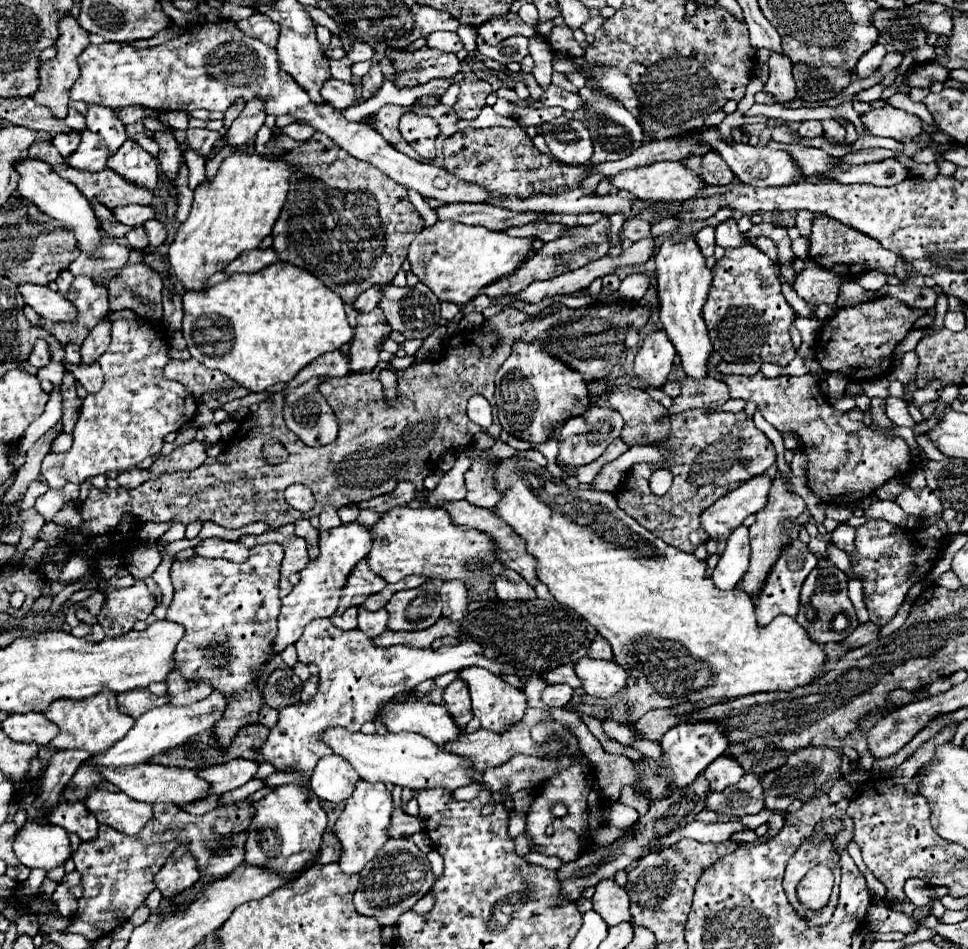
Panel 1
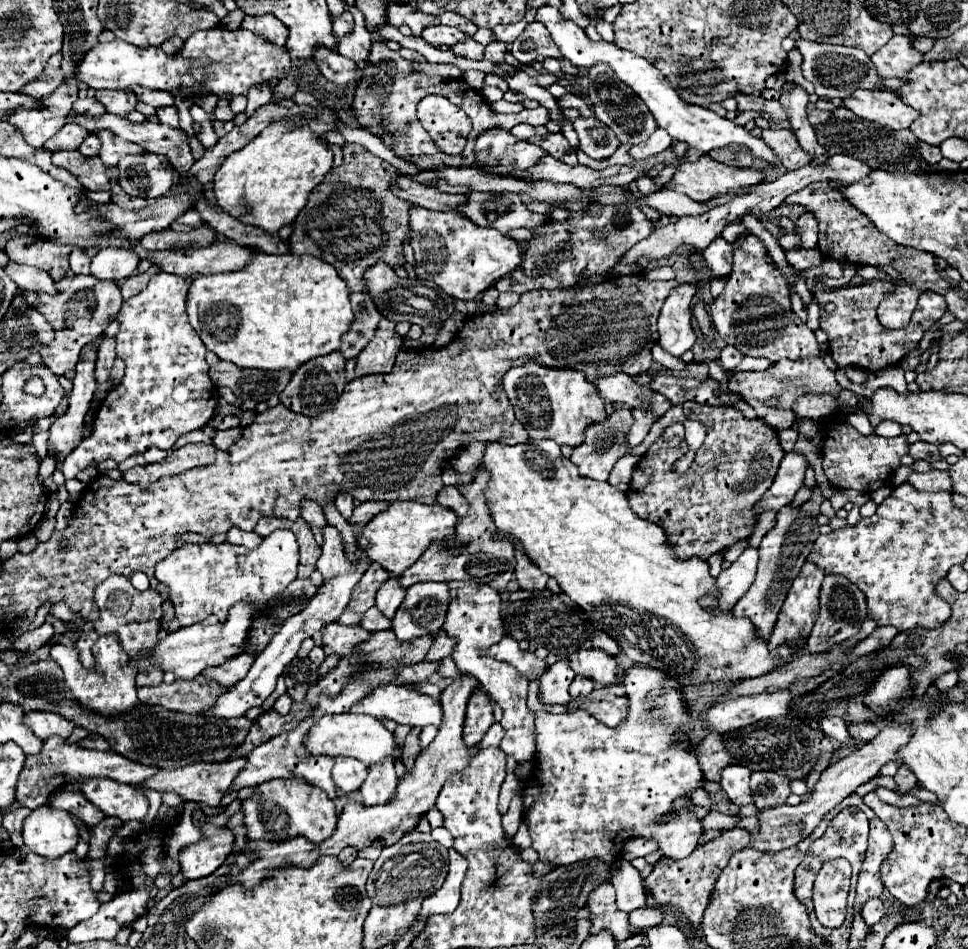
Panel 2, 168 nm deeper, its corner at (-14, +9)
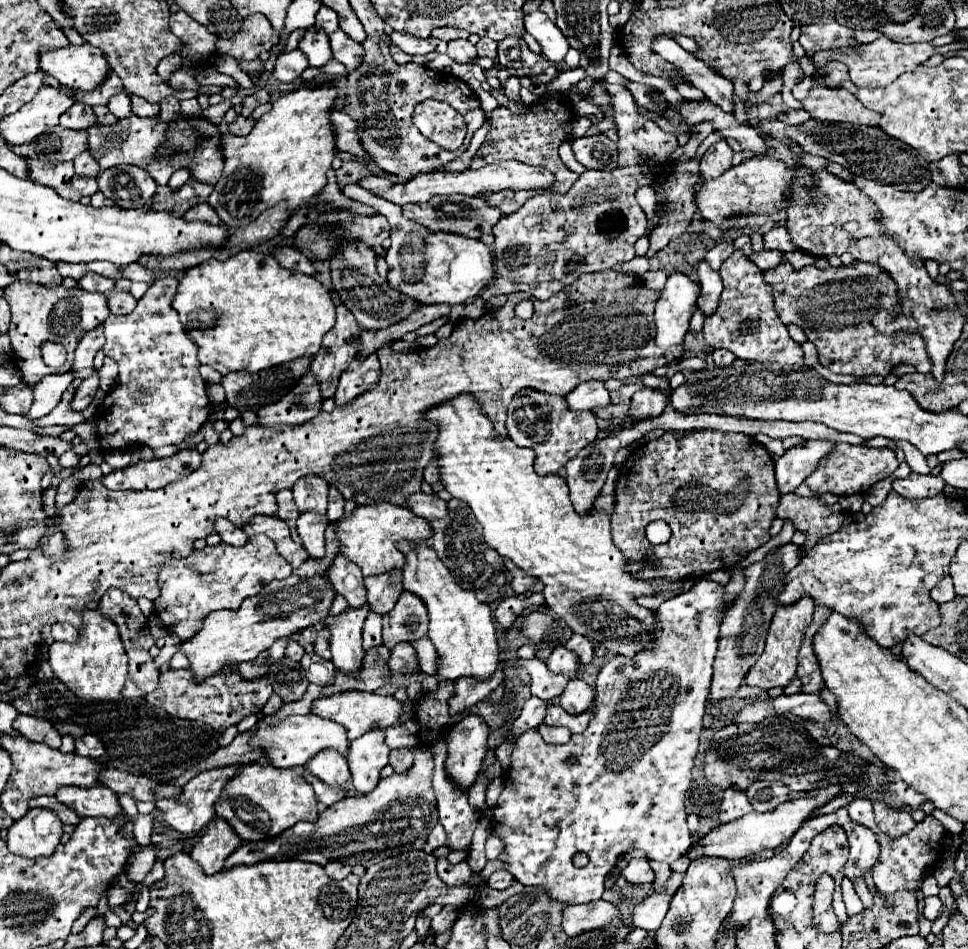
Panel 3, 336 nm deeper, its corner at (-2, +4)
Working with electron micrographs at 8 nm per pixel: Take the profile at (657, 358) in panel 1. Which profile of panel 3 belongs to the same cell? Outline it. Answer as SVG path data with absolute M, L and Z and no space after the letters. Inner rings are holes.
M672 271L668 283L656 301L656 345L666 349L684 341L690 319L696 311L700 285L680 271Z

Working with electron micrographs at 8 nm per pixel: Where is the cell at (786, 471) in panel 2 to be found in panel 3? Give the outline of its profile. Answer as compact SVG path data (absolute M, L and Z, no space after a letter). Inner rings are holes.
M804 441L776 459L776 483L780 493L792 493L834 449L832 441Z

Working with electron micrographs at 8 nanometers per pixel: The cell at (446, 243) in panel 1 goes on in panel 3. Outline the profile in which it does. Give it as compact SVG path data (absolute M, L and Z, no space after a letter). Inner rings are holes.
M360 185L342 187L342 193L350 199L356 199L364 205L378 209L390 221L392 245L386 253L386 263L388 263L386 281L398 293L408 295L422 305L438 305L438 303L456 305L478 297L480 291L492 283L494 263L490 249L482 241L450 233L430 233L426 227L406 219L402 207L376 197L374 193L362 189Z

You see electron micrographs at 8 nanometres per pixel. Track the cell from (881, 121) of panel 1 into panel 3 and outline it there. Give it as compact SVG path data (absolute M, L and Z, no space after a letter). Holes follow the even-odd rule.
M814 83L808 97L802 99L802 109L808 111L812 119L826 123L874 125L880 119L878 113L858 103L858 99L850 91L830 89L820 83Z

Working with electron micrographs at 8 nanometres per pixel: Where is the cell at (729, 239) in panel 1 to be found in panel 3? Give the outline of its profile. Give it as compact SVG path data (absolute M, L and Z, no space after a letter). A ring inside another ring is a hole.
M718 243L716 247L712 247L712 249L706 253L706 263L708 263L714 271L718 271L720 265L732 255L732 251L734 251L732 245L728 245L728 243Z

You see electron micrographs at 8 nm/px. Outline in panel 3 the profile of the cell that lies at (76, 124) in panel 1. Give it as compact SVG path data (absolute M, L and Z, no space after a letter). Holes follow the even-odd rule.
M74 103L66 113L60 117L60 125L66 129L88 129L94 125L94 111L84 103Z

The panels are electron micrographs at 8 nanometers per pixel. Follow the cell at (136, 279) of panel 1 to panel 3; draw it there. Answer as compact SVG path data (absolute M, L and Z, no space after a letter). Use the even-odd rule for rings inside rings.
M112 291L108 295L108 309L114 315L128 315L130 311L134 311L134 307L136 307L136 299L126 291Z

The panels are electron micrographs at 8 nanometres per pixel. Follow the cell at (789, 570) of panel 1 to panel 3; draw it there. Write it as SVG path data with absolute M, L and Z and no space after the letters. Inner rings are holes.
M802 597L798 603L790 607L778 607L768 631L766 639L766 649L756 661L756 665L750 669L746 675L746 685L758 687L762 691L768 691L772 687L786 687L794 677L796 677L796 667L798 667L798 651L804 639L804 633L808 625L812 623L812 613L814 613L814 601L810 597Z

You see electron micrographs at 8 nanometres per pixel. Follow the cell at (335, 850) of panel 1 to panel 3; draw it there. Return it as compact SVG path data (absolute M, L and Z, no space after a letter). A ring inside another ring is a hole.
M340 861L328 863L324 869L326 869L328 877L330 877L330 879L336 879L336 881L340 881L340 879L348 877L348 875L350 875L350 871L352 871L352 867L350 867L348 863L340 863Z

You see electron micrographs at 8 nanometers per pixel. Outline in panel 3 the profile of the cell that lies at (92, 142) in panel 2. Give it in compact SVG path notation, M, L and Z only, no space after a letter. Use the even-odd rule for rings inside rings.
M84 151L82 155L78 155L78 159L74 159L74 169L80 177L96 177L100 173L100 167L90 155L90 151Z

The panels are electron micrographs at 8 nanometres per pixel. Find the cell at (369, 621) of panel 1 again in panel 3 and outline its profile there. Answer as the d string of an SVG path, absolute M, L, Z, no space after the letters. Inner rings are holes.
M394 569L382 575L370 575L364 579L368 589L370 609L378 615L386 615L398 601L402 589L402 569Z

